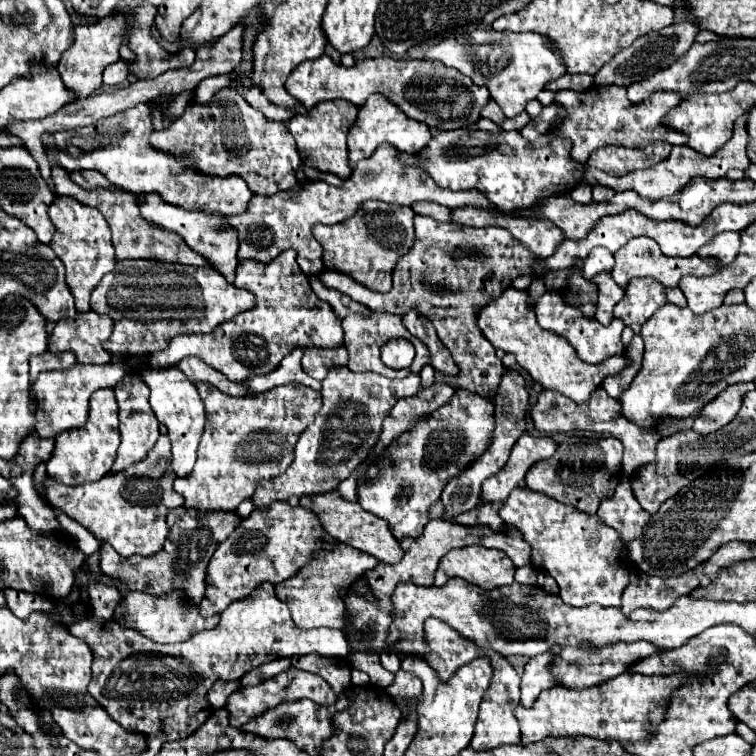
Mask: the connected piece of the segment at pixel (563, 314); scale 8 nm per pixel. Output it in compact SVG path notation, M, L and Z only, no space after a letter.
M547 290L541 300L537 302L537 308L535 308L535 314L537 314L537 322L541 328L565 338L577 352L577 356L589 364L597 364L597 362L603 362L605 358L609 356L617 356L617 354L623 354L625 346L621 342L621 332L625 328L623 320L619 318L613 318L613 322L609 326L603 326L603 324L597 324L597 320L591 320L591 318L585 318L583 312L579 308L571 308L569 304L565 304L565 300L561 298L559 292L553 292L553 290Z

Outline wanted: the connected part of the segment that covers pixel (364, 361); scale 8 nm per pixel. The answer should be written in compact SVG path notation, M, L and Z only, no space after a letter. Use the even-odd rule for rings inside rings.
M369 312L369 316L361 316L361 314L349 314L345 320L343 320L343 332L345 332L345 348L349 350L349 368L351 372L377 372L381 376L387 376L387 378L405 378L409 376L411 372L421 372L423 366L431 364L431 356L429 356L429 350L427 346L417 340L415 336L411 336L409 332L405 332L403 324L401 324L401 316L389 316L387 312ZM391 338L407 338L409 342L413 342L417 354L415 354L415 360L409 368L403 368L403 370L393 370L393 368L387 368L383 362L381 362L381 356L379 356L379 350L385 342L389 342Z

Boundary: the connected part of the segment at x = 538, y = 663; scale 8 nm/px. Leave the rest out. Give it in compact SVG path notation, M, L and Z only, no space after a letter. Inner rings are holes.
M553 652L539 654L531 658L525 666L525 674L521 678L521 704L531 706L541 690L553 688L553 680L549 680L549 666L553 664Z

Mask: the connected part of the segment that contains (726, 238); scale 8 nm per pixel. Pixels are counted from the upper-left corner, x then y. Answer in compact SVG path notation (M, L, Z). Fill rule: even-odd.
M721 232L719 236L715 236L709 244L701 246L697 250L697 256L703 258L703 260L709 260L709 258L715 258L719 260L721 264L731 264L733 262L733 256L737 256L737 248L741 244L741 238L739 238L739 232Z

